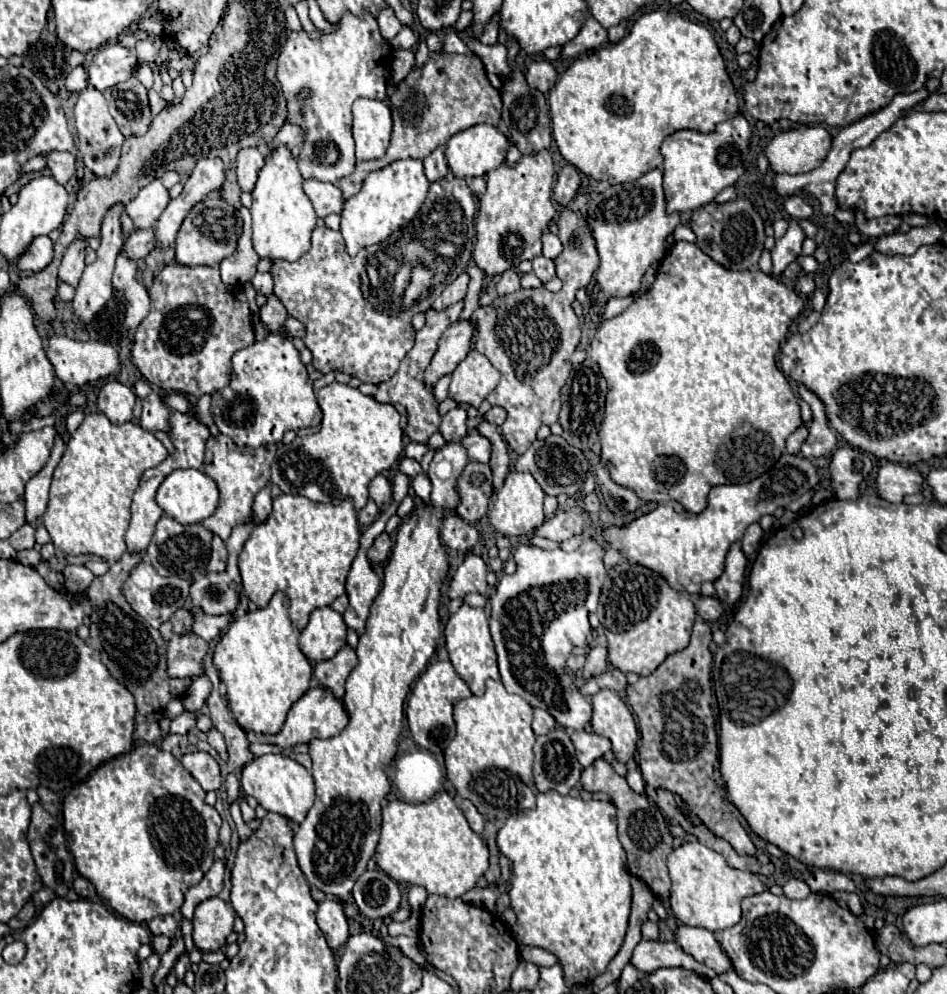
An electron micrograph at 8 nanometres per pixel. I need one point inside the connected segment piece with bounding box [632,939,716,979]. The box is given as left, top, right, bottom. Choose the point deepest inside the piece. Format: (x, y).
(648, 956)

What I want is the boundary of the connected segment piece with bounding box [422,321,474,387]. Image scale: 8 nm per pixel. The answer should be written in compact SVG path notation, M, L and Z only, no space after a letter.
M456 321L444 331L444 335L440 337L438 349L434 353L434 359L422 375L426 387L434 387L440 377L454 373L458 363L470 351L472 333L474 333L474 327L470 325L470 321Z

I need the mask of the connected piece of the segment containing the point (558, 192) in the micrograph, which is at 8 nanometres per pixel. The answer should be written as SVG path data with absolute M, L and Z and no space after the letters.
M564 165L562 171L558 173L558 179L554 185L554 199L560 205L568 205L570 201L574 201L580 187L582 187L582 177L580 177L578 169L574 165Z

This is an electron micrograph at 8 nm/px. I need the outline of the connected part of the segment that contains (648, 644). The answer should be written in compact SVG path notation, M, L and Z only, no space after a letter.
M622 559L608 571L602 587L598 619L608 639L608 659L622 673L650 675L668 655L690 643L696 609L688 595L678 593L652 569Z

